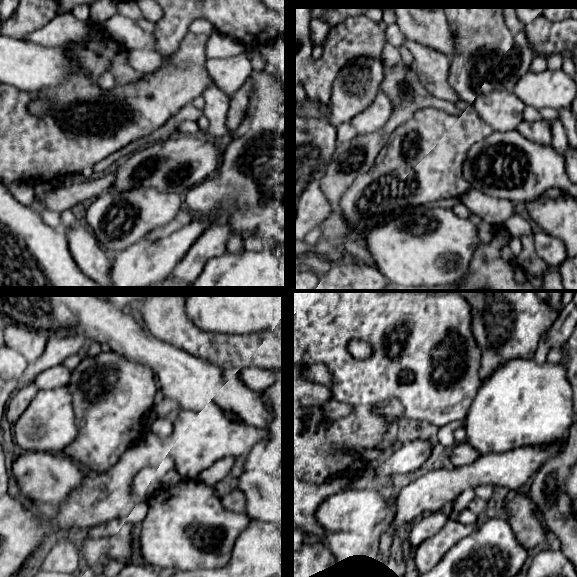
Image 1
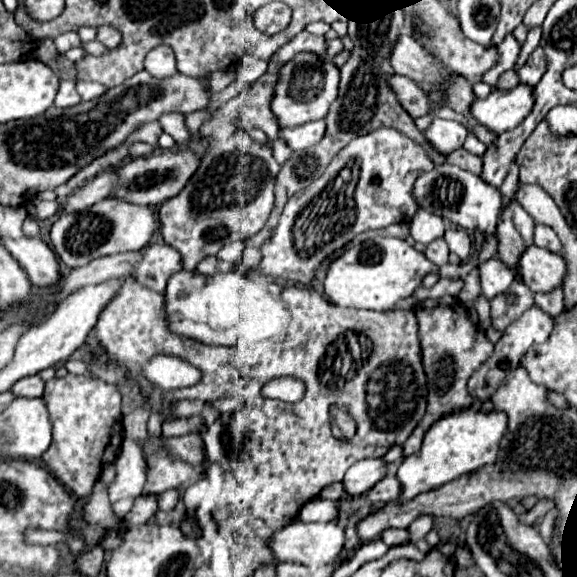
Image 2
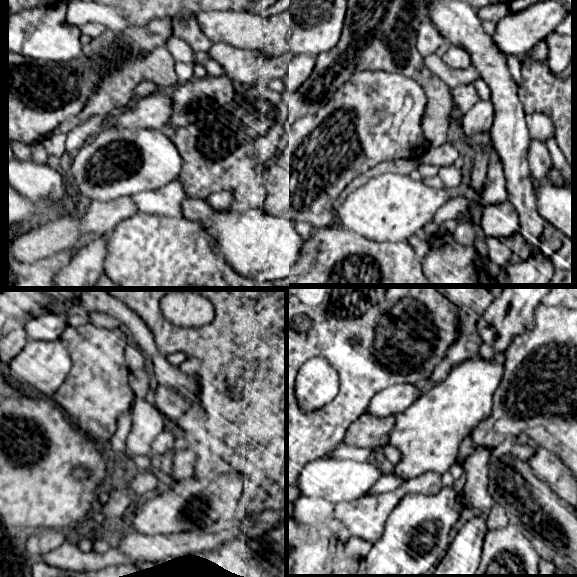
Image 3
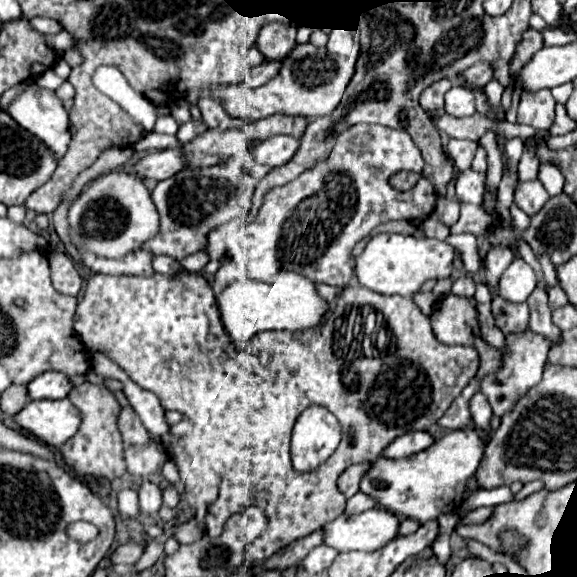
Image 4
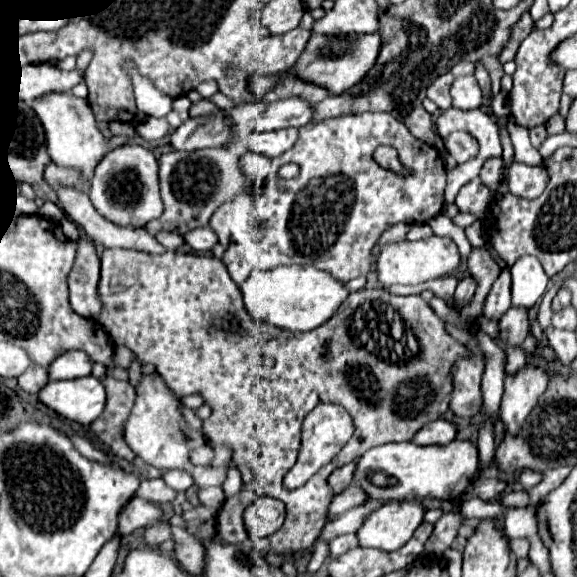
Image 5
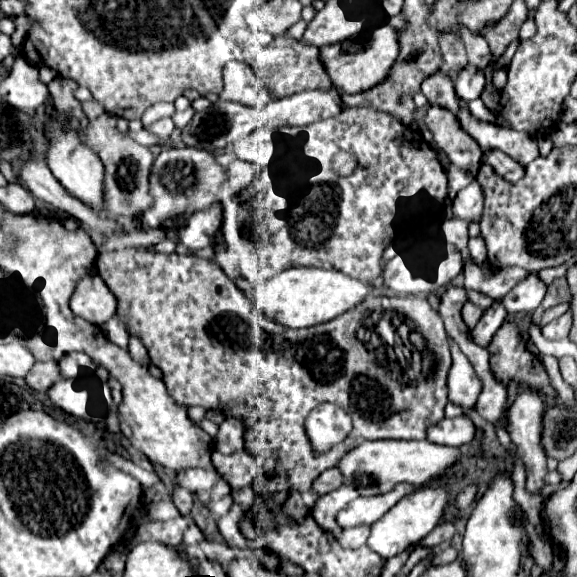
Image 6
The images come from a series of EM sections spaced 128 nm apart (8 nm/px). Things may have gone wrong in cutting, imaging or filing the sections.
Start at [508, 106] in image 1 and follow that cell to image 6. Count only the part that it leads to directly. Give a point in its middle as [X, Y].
[470, 83]

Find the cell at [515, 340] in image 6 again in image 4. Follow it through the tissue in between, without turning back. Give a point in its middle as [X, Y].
[511, 318]

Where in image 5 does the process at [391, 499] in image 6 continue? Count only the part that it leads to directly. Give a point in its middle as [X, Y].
[350, 522]

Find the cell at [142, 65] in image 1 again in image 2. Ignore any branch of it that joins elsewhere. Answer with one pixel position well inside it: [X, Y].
[88, 91]

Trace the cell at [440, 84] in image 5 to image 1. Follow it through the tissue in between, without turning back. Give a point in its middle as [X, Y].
[434, 68]

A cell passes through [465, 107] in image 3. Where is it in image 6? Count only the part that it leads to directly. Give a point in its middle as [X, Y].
[462, 151]

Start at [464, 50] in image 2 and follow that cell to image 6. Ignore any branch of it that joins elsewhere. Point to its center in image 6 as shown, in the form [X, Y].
[392, 6]

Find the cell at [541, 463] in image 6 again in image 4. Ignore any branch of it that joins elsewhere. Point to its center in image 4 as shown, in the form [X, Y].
[524, 361]

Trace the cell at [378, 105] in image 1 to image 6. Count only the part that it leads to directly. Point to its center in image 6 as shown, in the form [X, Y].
[263, 147]

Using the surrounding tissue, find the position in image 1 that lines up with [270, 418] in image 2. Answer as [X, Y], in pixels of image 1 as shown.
[329, 388]

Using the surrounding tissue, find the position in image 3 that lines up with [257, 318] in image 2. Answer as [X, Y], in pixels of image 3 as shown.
[278, 254]

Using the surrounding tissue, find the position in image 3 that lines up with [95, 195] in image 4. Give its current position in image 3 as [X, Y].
[112, 131]

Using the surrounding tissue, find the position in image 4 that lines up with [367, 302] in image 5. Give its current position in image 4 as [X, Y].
[359, 308]

